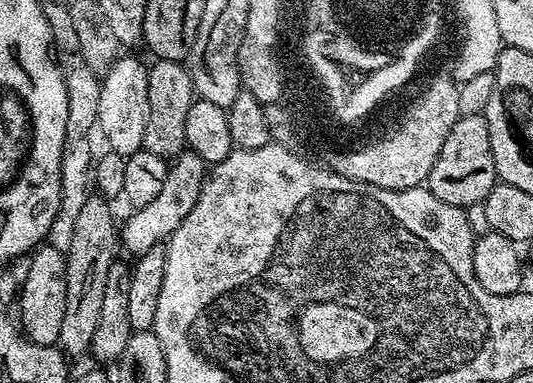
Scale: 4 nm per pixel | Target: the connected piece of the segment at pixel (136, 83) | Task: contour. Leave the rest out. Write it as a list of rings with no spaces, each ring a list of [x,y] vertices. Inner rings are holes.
[[[120,56],[103,75],[98,96],[98,127],[111,153],[127,156],[144,149],[146,116],[150,112],[148,66],[136,58]]]

